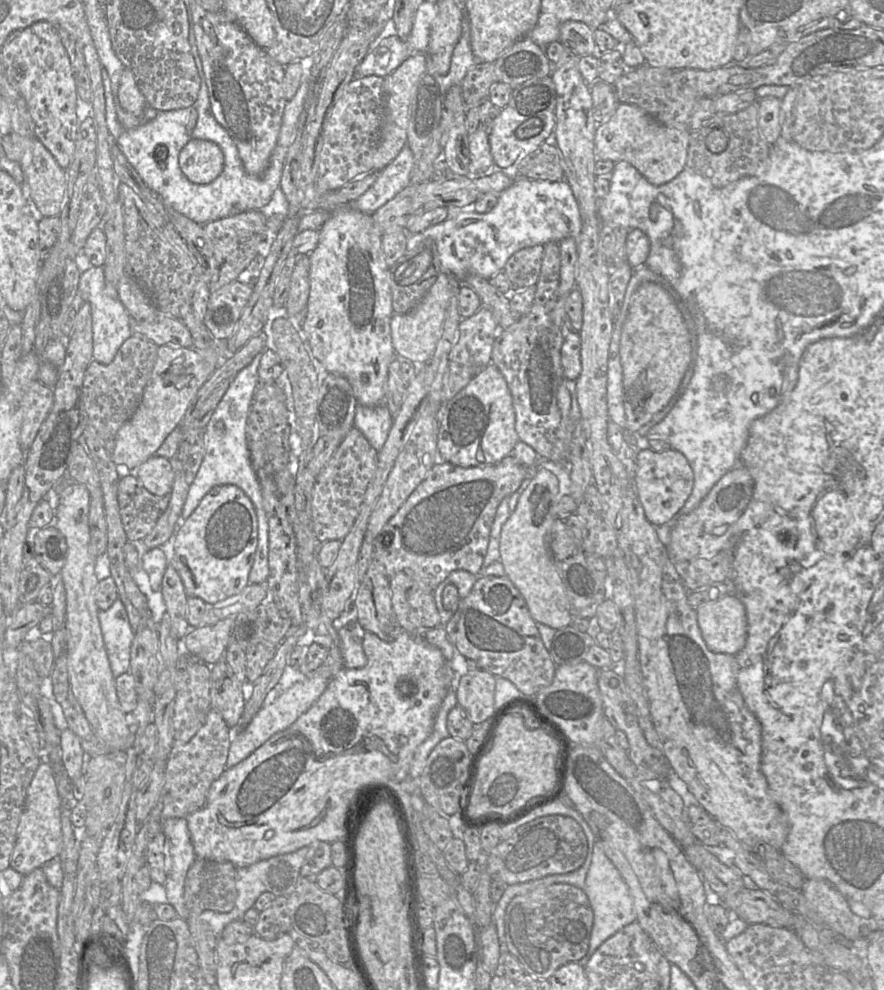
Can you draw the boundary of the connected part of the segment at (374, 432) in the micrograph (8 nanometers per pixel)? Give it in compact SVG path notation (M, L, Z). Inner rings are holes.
M357 404L354 426L364 435L370 445L379 452L392 426L392 416L385 404L377 406Z

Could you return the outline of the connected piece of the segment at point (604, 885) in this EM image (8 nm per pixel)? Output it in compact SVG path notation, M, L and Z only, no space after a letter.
M595 841L594 843L591 865L583 891L589 899L594 916L589 949L587 954L579 961L580 965L584 967L603 942L623 927L636 922L636 909L626 882L605 854L600 842Z

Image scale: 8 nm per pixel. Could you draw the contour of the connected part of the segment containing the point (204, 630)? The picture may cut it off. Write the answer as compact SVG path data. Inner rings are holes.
M229 617L213 625L190 629L185 636L187 652L208 665L221 661L231 640L234 618Z

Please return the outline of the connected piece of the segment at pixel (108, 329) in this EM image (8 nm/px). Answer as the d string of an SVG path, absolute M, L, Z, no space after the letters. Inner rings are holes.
M91 266L85 272L81 273L77 294L70 307L77 312L82 302L88 302L91 310L92 357L102 365L109 365L121 345L133 335L133 332L130 325L130 316L121 304L116 288L111 286L105 279L103 266Z

